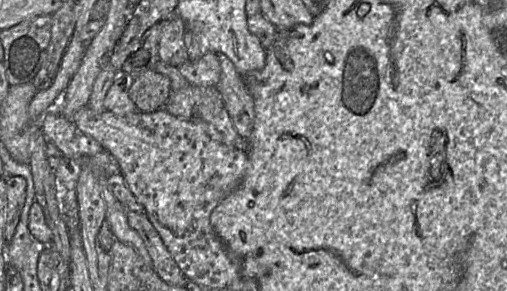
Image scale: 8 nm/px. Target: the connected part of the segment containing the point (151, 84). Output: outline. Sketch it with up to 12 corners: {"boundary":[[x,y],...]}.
{"boundary":[[152,69],[133,78],[138,112],[164,109],[169,78]]}

